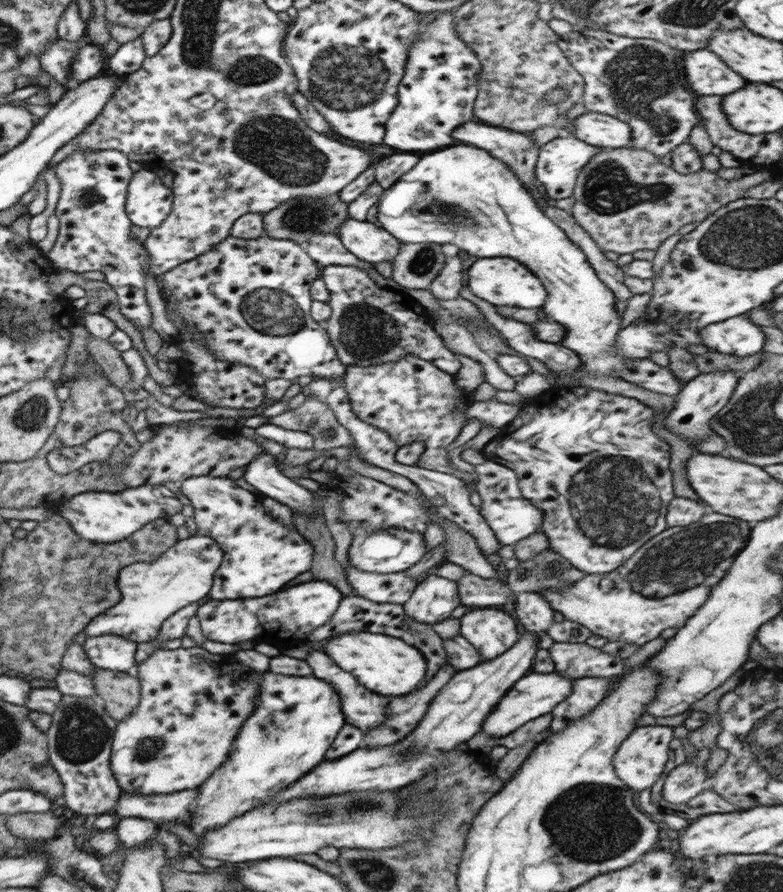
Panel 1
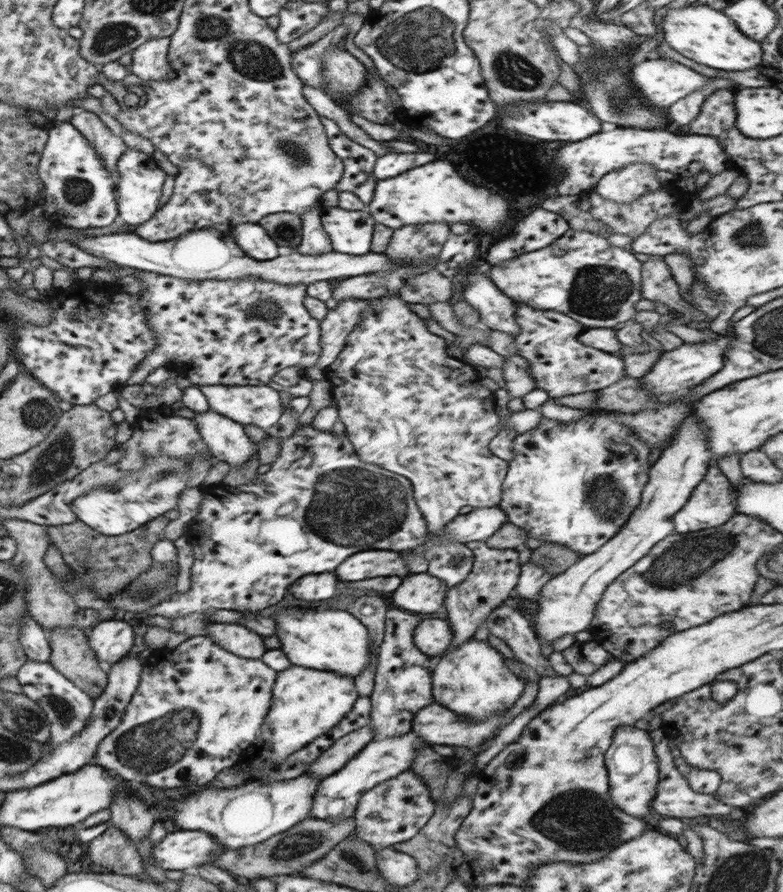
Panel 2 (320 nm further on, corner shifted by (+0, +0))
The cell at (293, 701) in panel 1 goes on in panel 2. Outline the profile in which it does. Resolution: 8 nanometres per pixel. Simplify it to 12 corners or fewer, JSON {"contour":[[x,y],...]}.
{"contour":[[282,670],[252,761],[260,774],[336,726],[358,700],[350,676]]}

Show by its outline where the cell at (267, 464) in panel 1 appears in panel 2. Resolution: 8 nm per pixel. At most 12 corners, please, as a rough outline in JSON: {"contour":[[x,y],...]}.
{"contour":[[210,409],[193,421],[216,461],[258,456],[245,425]]}

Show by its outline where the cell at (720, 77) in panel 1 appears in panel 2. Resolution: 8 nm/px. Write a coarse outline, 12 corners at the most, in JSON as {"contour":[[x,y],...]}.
{"contour":[[646,59],[629,80],[656,109],[690,96],[710,77],[671,59]]}

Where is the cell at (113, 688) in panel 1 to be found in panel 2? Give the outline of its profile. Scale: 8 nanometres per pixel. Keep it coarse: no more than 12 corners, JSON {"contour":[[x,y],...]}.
{"contour":[[82,627],[48,631],[49,663],[90,698],[107,685]]}

